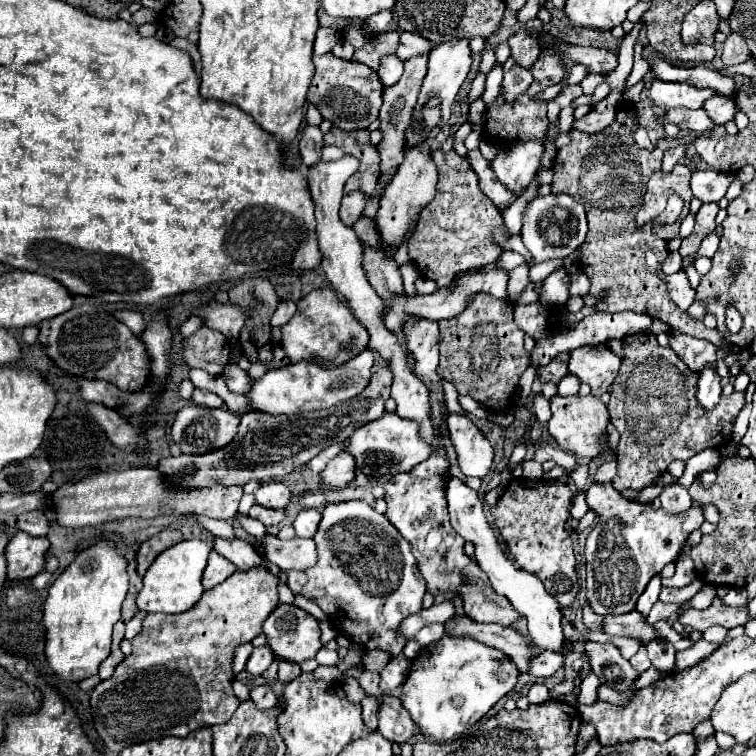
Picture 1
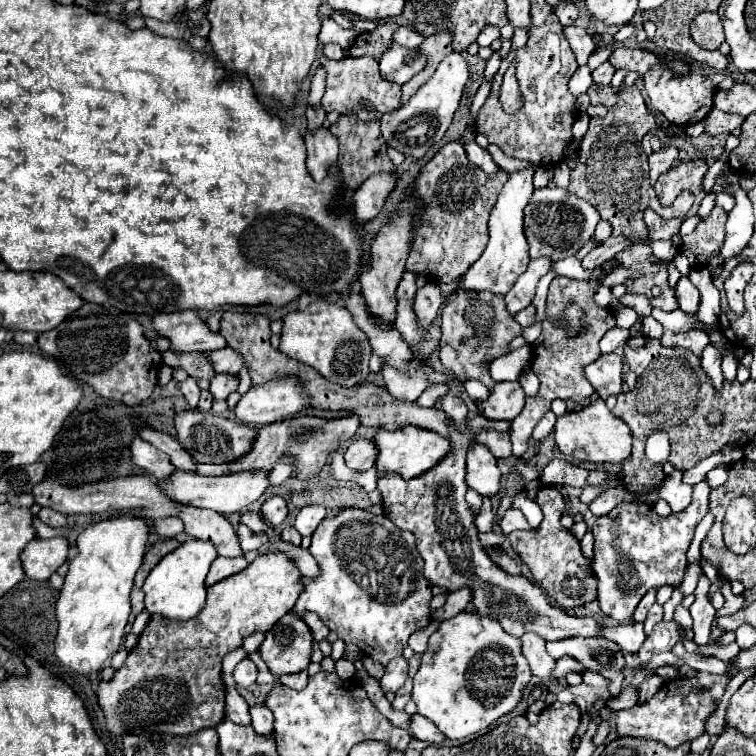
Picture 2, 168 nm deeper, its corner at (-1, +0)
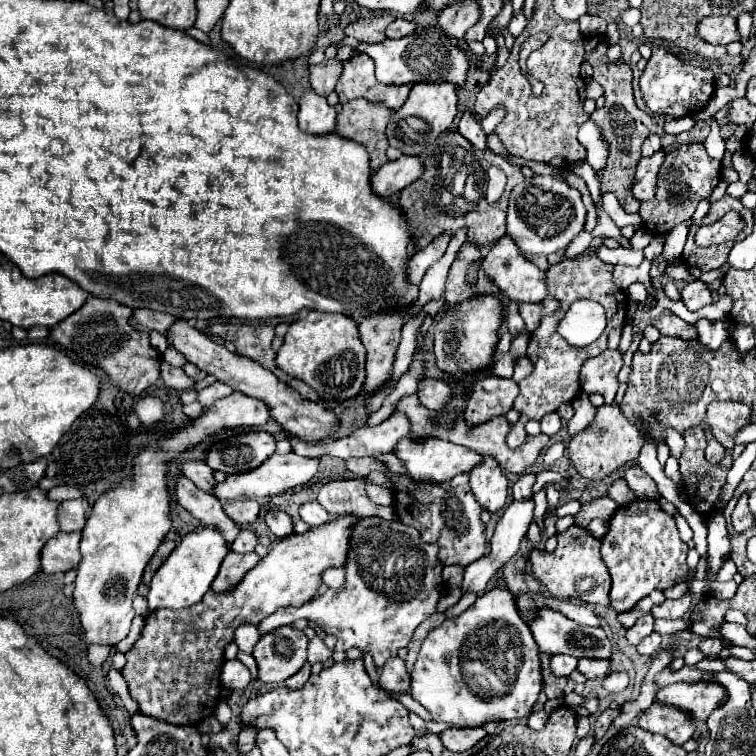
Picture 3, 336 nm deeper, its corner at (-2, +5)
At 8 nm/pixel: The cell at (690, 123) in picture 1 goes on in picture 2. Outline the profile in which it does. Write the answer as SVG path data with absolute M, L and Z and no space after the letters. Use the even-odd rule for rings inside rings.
M713 109L707 119L703 119L705 129L707 129L709 135L731 133L733 129L741 127L743 121L745 121L743 115L737 115L737 113L723 113L723 111L717 111L717 109Z

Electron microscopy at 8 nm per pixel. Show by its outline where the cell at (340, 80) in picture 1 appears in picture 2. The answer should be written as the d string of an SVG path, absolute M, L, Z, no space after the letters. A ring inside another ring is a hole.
M365 55L365 57L345 57L339 61L331 61L327 57L321 57L321 67L327 71L327 91L323 95L323 109L337 111L341 115L359 115L361 121L381 119L385 113L395 111L401 107L401 87L393 85L379 75L379 63Z

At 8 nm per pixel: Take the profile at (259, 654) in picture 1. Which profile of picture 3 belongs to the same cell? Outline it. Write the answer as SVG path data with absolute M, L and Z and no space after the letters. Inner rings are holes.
M226 660L220 680L228 690L240 690L250 684L250 670L240 660Z

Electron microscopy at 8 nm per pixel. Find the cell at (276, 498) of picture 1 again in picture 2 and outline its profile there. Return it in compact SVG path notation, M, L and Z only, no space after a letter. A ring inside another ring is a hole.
M281 497L267 499L263 503L263 507L261 507L261 515L263 515L263 519L269 525L279 527L285 521L285 517L287 517L287 503L285 503L285 499L281 499Z

